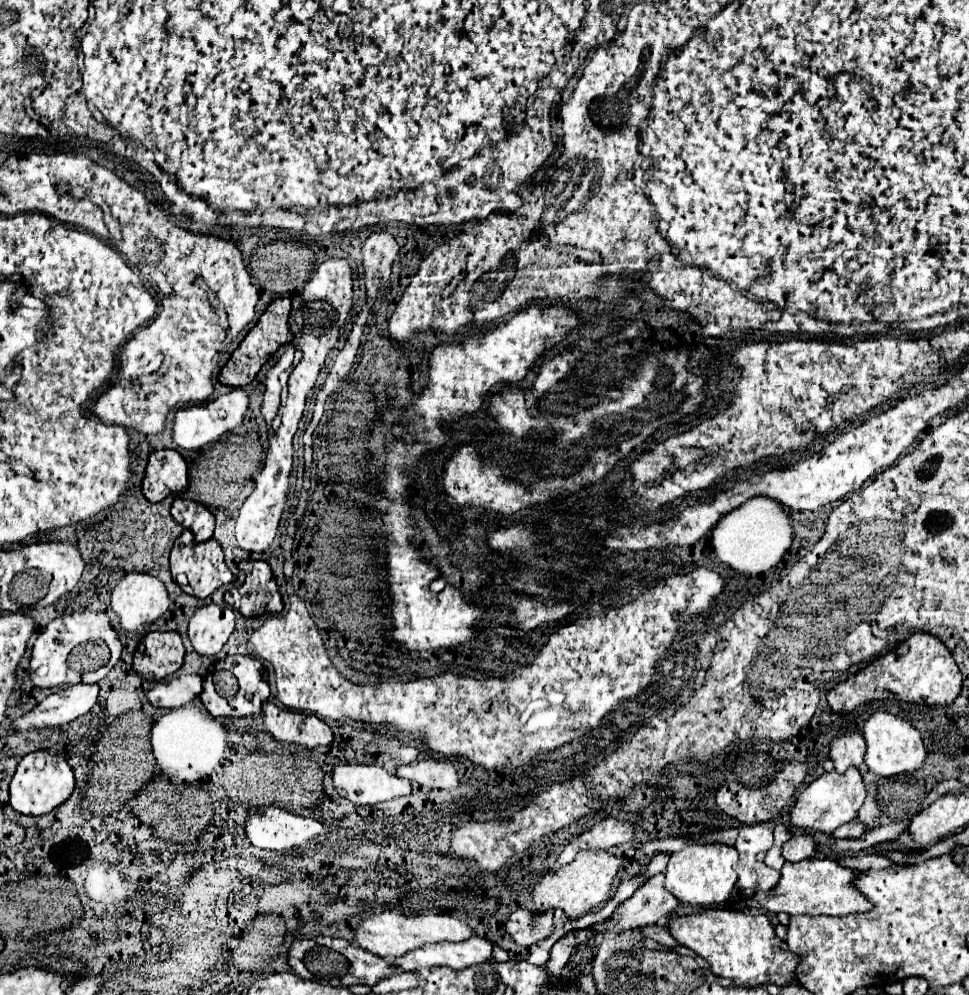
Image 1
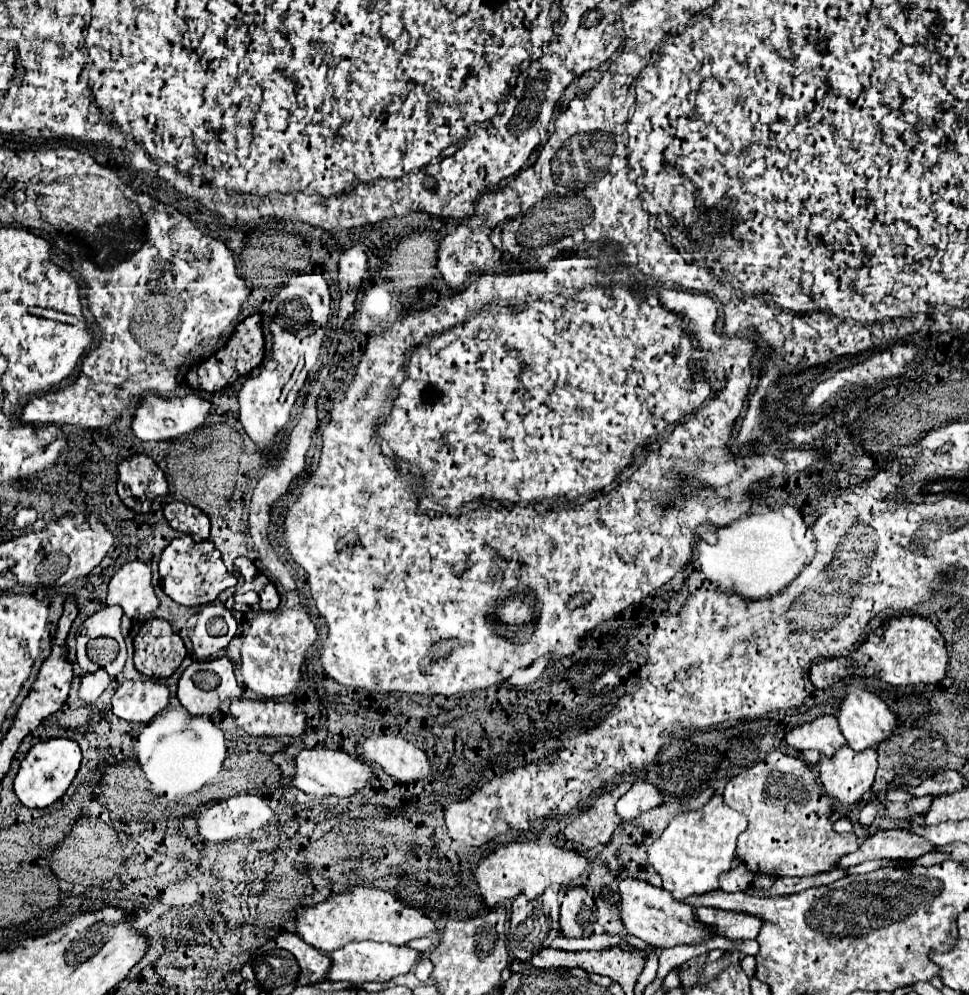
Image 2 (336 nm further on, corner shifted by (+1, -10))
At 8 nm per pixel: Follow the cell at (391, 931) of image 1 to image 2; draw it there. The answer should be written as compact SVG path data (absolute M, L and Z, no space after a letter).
M355 886L351 892L341 892L337 896L319 902L313 908L307 908L297 924L297 934L309 942L311 946L333 952L343 948L347 942L355 940L375 940L389 942L393 946L405 946L407 942L423 936L431 936L435 932L435 922L427 918L421 910L405 906L391 892L367 886Z

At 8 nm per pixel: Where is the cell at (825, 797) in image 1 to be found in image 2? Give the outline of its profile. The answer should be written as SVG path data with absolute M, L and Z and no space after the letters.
M845 744L831 758L821 754L817 766L827 796L835 798L843 808L853 808L863 802L863 794L873 784L877 770L877 752L871 748L855 754Z

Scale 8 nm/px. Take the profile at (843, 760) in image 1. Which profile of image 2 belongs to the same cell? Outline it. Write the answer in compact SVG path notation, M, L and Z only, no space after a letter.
M821 716L809 724L803 724L795 730L791 730L785 736L785 740L787 740L787 744L791 744L797 750L813 748L829 758L845 744L845 738L839 730L835 716Z

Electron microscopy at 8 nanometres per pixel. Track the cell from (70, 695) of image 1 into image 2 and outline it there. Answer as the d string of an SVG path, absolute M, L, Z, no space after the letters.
M99 668L99 670L93 672L93 674L85 674L85 676L81 678L79 698L81 698L85 704L93 704L93 702L101 696L101 692L109 686L109 682L111 682L111 678L109 678L109 674L107 674L103 668Z

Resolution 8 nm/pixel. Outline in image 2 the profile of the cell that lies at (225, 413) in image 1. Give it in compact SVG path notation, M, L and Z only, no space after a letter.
M149 394L143 398L141 406L137 408L131 430L139 440L177 440L187 432L199 430L211 416L211 402L199 396L185 396L185 398L161 398L155 394Z

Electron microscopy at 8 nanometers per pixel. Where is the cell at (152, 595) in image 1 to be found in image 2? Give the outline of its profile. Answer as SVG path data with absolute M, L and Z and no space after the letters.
M135 560L115 572L107 594L107 606L113 604L121 606L129 618L141 618L157 610L159 600L151 586L149 564Z

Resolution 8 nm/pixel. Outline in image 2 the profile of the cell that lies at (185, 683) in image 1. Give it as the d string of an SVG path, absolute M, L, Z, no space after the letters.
M127 680L113 694L113 714L127 722L149 722L169 706L169 688L153 680Z

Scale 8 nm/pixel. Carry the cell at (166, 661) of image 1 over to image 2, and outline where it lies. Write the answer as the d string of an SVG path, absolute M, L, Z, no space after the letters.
M151 618L143 622L135 636L135 668L147 678L171 676L187 656L183 640L167 620Z

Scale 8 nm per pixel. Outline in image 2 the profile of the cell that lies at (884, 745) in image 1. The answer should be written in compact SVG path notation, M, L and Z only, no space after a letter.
M847 686L847 698L839 708L839 728L855 752L875 748L889 740L895 726L895 716L881 698L857 686Z

